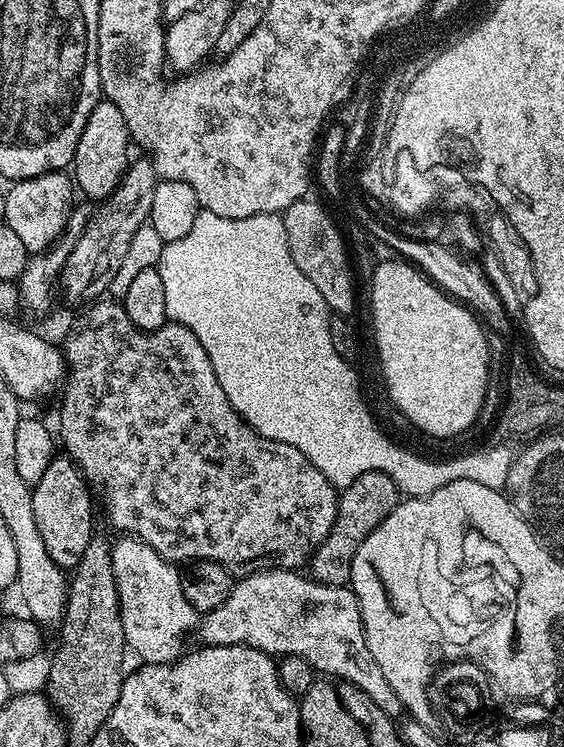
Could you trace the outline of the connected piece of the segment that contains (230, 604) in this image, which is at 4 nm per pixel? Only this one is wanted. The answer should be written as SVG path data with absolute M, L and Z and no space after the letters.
M266 568L249 571L245 580L237 579L222 606L214 606L214 610L199 617L199 643L204 646L245 644L273 658L301 656L299 659L317 673L325 672L328 675L325 677L358 686L358 690L370 694L371 700L386 710L388 716L399 717L400 699L390 682L386 682L378 662L374 662L370 646L366 646L358 598L351 587L323 584L313 580L311 575L300 574L291 568Z

